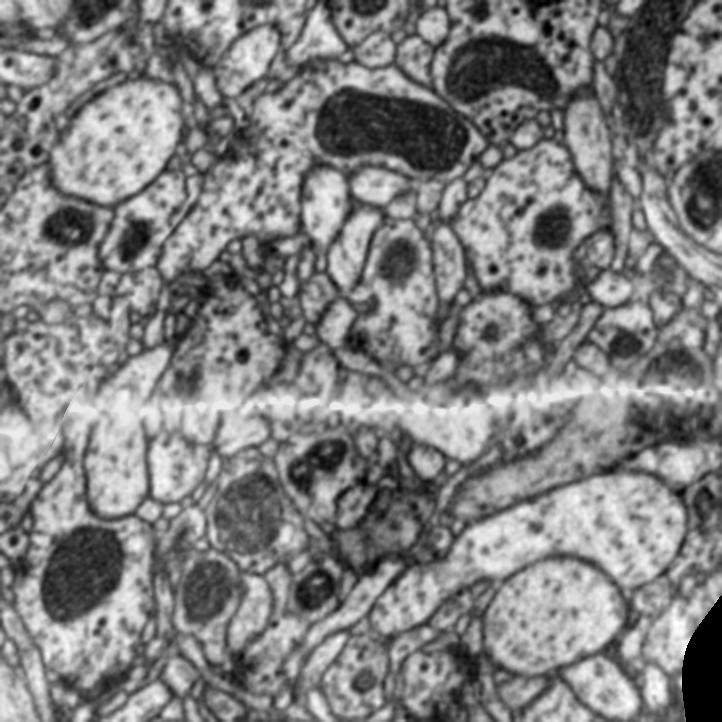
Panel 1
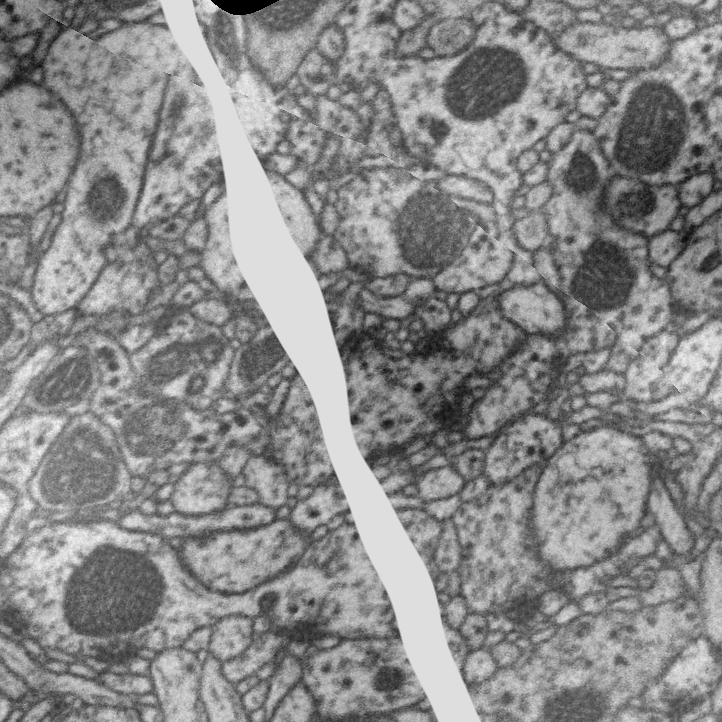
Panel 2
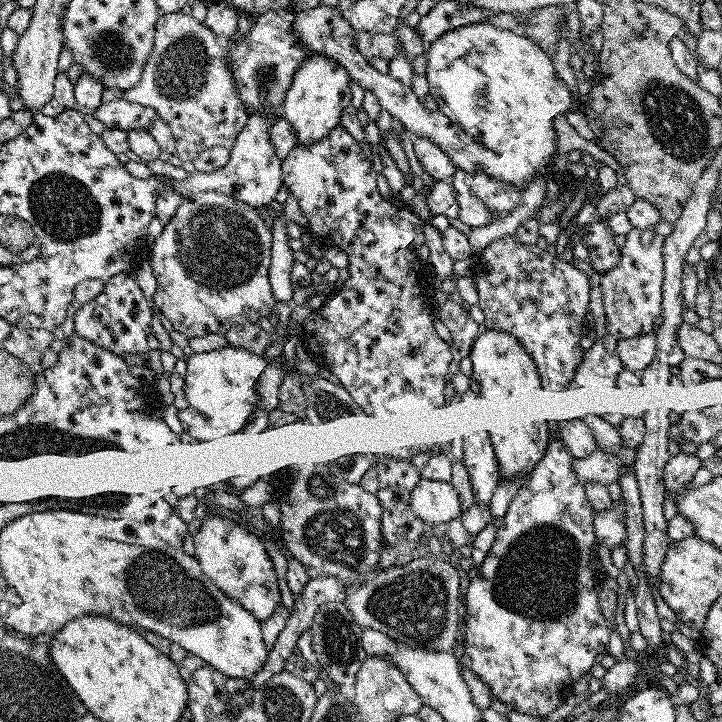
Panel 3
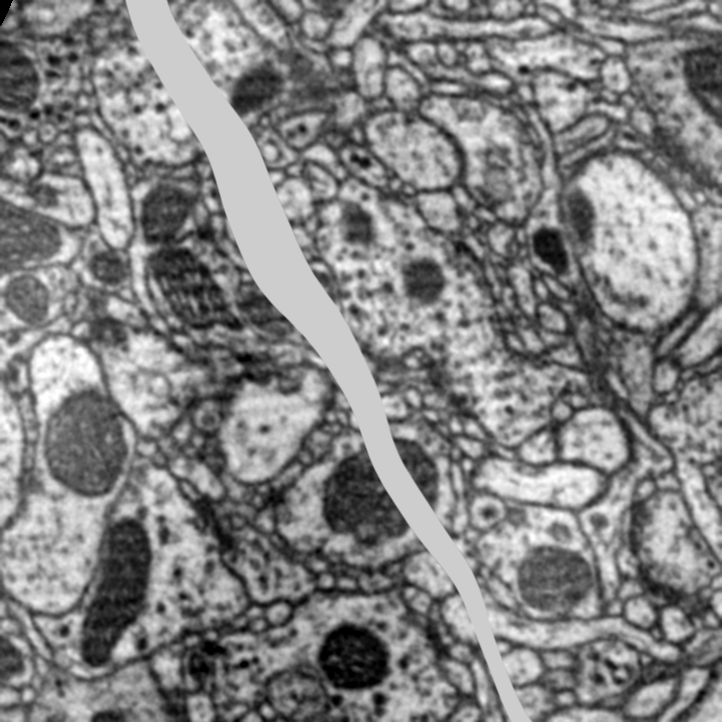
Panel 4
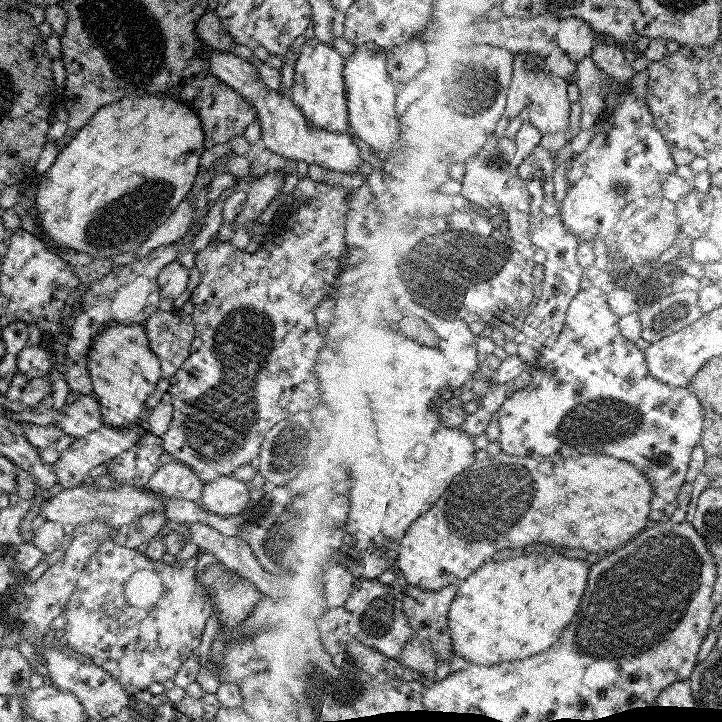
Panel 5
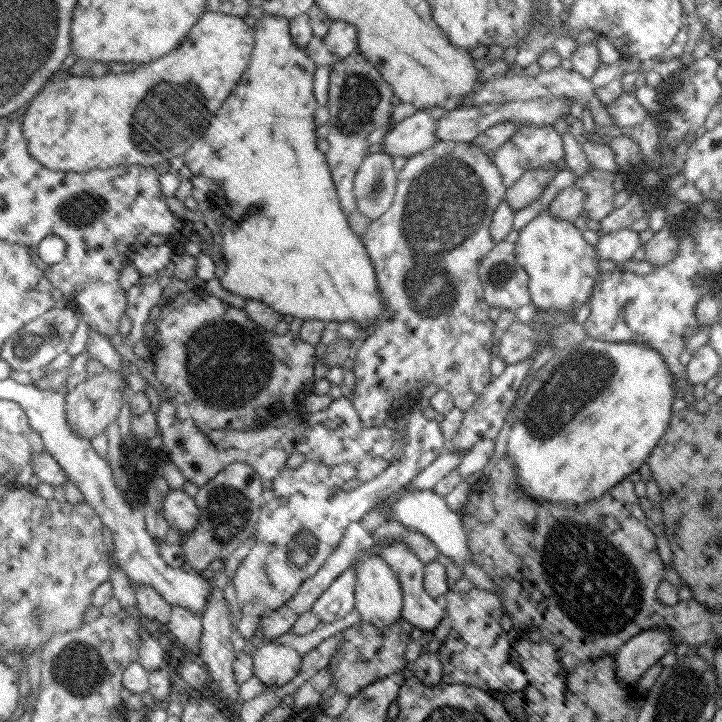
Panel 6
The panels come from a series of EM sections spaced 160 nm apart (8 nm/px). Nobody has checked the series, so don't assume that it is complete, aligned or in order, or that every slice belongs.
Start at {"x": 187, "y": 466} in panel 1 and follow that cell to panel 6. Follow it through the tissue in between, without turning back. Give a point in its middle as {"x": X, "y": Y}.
{"x": 406, "y": 137}

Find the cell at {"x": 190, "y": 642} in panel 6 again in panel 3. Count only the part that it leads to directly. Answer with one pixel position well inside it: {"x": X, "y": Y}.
{"x": 88, "y": 91}

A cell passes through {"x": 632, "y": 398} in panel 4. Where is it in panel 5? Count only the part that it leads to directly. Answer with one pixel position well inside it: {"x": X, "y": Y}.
{"x": 136, "y": 37}

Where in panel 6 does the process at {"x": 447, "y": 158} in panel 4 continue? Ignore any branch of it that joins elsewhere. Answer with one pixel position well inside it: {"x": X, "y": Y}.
{"x": 562, "y": 268}

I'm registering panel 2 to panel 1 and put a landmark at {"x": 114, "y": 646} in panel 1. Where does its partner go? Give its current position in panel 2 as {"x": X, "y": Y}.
{"x": 38, "y": 575}

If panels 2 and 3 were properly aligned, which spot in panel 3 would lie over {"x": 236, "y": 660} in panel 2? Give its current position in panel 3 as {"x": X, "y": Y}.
{"x": 611, "y": 432}

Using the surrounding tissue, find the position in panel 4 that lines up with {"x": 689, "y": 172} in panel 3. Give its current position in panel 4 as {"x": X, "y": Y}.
{"x": 673, "y": 46}

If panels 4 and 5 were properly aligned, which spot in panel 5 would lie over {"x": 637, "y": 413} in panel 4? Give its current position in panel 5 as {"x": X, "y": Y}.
{"x": 287, "y": 82}

